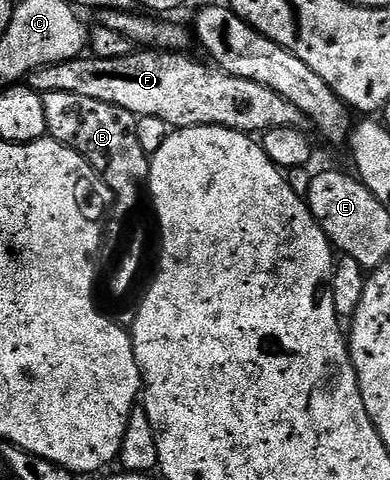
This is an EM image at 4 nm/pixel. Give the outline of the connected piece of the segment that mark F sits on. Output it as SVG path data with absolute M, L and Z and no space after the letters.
M132 51L125 57L80 55L71 61L33 70L25 84L40 95L85 95L85 99L116 105L139 119L156 117L175 129L220 125L238 133L259 135L277 127L303 129L308 124L307 116L277 95L277 91L256 81L229 75L210 64L202 65L185 54L183 51Z

